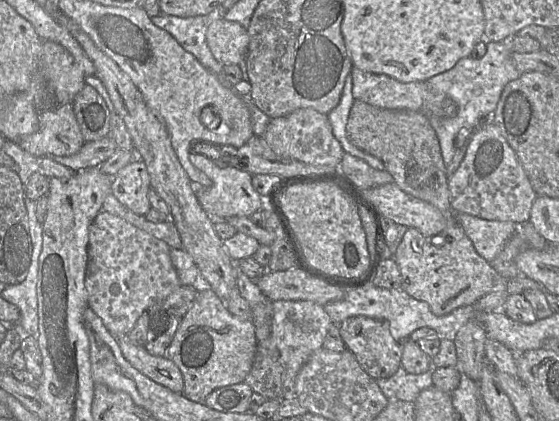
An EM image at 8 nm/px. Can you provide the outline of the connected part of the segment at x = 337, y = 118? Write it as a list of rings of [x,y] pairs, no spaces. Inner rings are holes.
[[[348,74],[342,90],[340,102],[333,110],[329,112],[329,114],[327,114],[332,127],[333,135],[340,143],[344,152],[358,157],[359,159],[365,161],[372,168],[381,168],[381,164],[378,158],[364,153],[363,151],[352,145],[346,137],[346,123],[349,111],[355,100],[352,96],[352,86],[352,76],[351,74]]]

